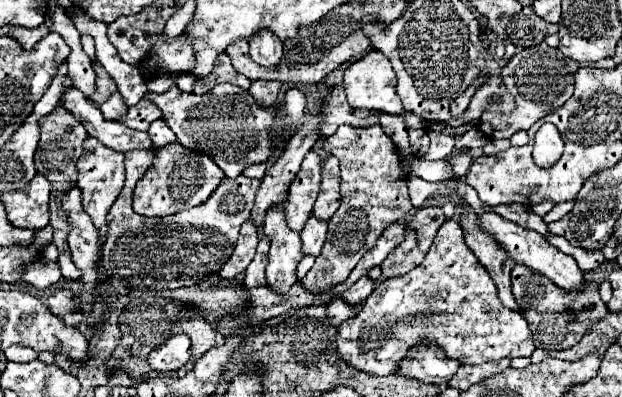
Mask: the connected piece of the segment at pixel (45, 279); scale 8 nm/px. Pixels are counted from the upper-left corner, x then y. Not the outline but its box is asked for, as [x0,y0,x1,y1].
[23,262,61,290]

